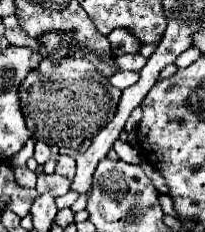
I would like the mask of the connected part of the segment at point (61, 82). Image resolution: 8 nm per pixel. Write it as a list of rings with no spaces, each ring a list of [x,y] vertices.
[[[66,59],[60,65],[42,61],[20,87],[20,101],[28,129],[36,141],[68,149],[80,149],[84,139],[92,139],[110,119],[118,107],[120,89],[108,83],[94,63],[88,59]]]

